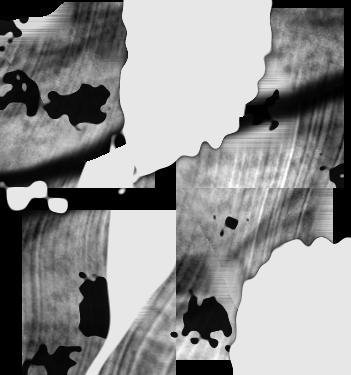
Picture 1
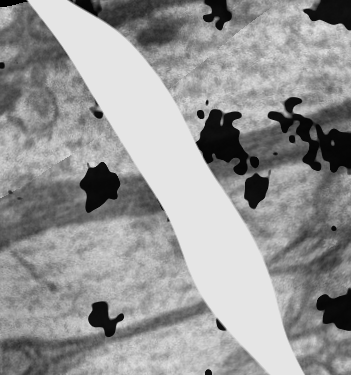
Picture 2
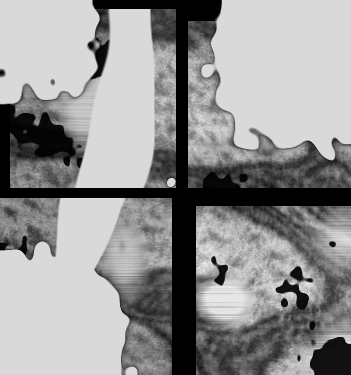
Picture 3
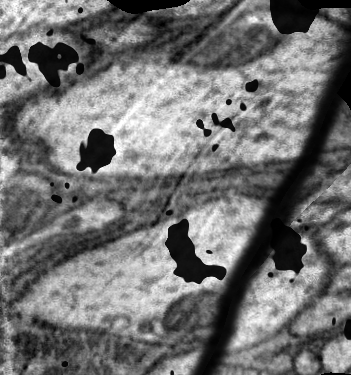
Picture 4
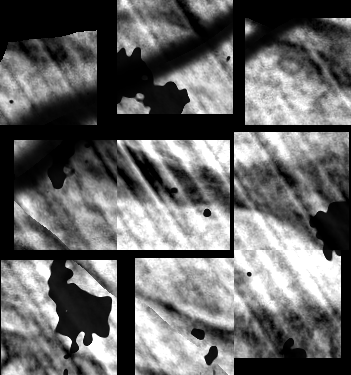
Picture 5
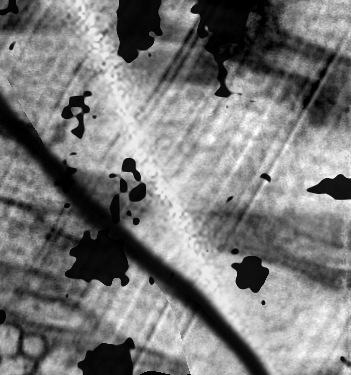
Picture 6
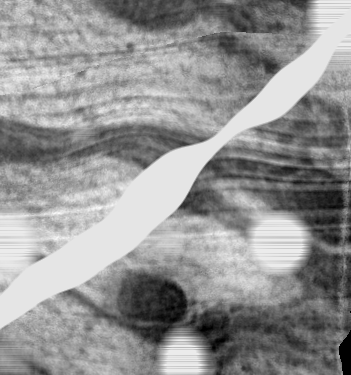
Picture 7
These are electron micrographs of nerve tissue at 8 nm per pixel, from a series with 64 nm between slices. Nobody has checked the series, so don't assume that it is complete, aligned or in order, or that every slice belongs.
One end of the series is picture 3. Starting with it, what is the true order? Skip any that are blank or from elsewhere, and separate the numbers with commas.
3, 7, 4, 1, 5, 6, 2

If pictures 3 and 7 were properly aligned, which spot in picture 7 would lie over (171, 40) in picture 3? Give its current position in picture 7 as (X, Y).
(159, 20)

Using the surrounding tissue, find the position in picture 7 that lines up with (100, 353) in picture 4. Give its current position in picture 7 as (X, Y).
(241, 336)

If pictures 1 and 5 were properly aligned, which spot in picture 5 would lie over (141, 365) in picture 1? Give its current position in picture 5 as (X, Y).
(245, 331)

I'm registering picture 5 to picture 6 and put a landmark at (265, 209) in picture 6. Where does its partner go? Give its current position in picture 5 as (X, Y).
(274, 167)

